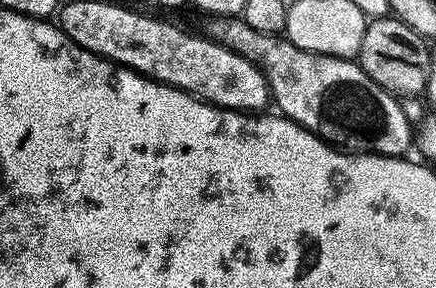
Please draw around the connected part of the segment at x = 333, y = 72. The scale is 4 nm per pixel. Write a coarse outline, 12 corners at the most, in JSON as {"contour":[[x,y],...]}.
{"contour":[[236,16],[209,35],[262,69],[287,120],[347,154],[405,157],[412,125],[354,60]]}

